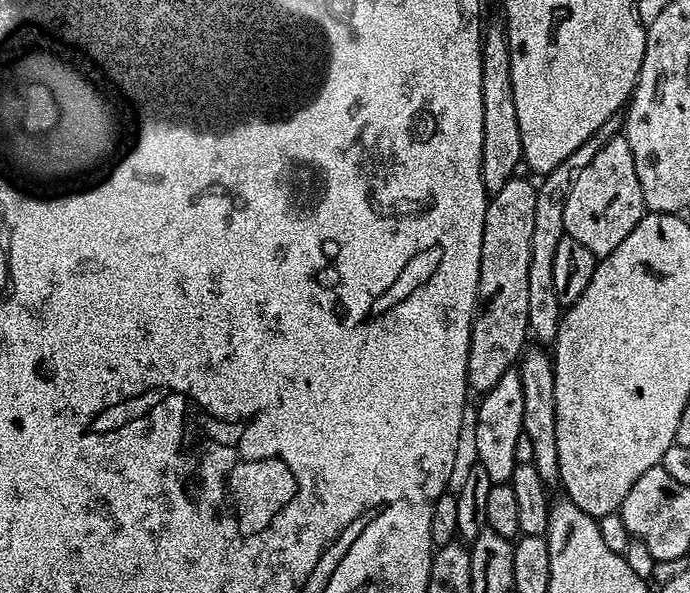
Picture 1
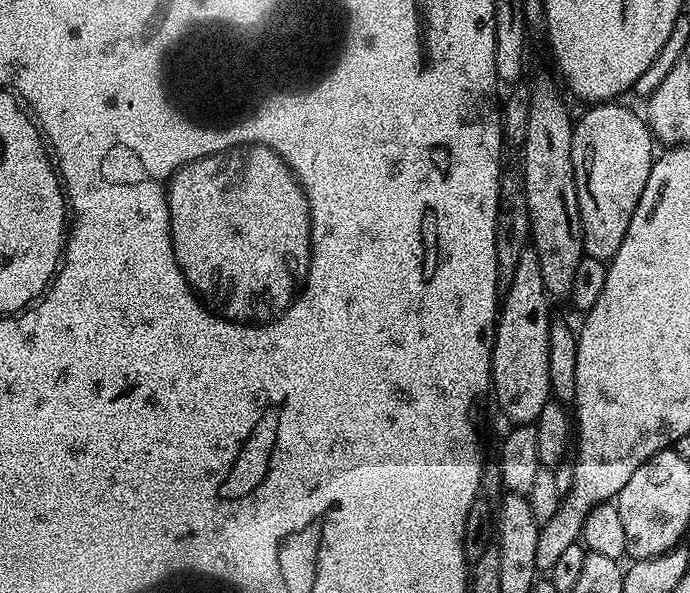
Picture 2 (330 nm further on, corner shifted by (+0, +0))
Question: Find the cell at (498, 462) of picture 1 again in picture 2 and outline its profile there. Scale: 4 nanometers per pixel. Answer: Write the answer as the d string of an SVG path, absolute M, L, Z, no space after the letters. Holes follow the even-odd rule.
M526 251L522 254L522 258L518 261L518 270L514 270L514 282L510 282L510 290L503 293L502 303L498 308L498 319L496 322L496 341L492 343L492 386L491 391L496 392L496 400L500 403L500 408L506 415L512 419L513 425L531 424L535 425L538 414L542 414L542 406L546 406L550 402L552 396L552 387L550 386L550 358L548 357L548 325L550 323L550 315L548 316L548 303L550 297L548 291L544 288L542 282L542 266L538 262L538 254L534 251Z

